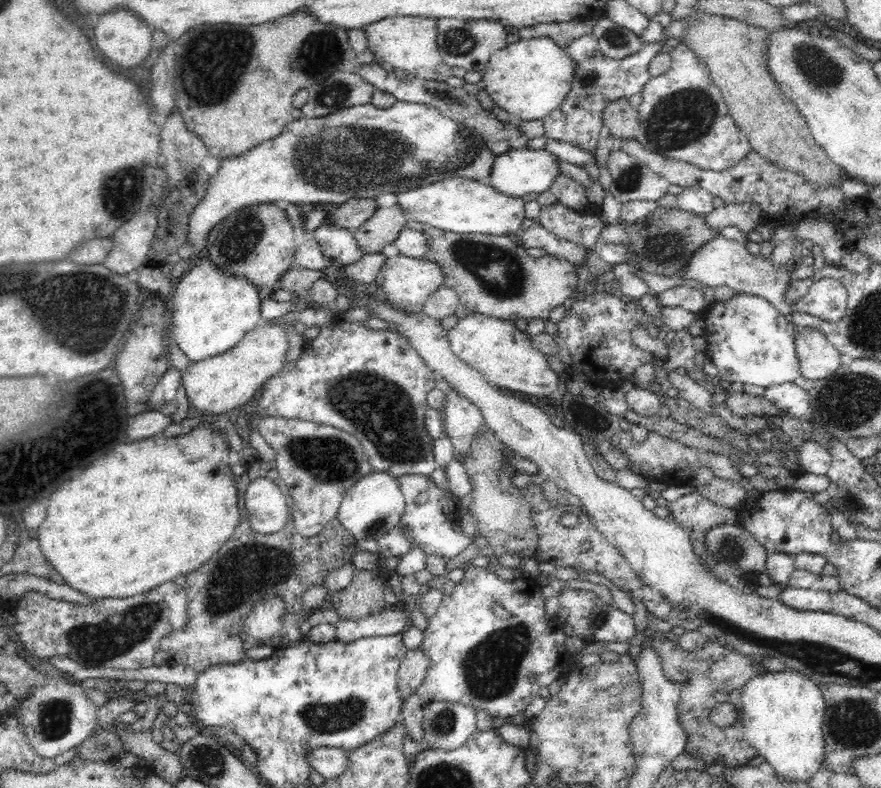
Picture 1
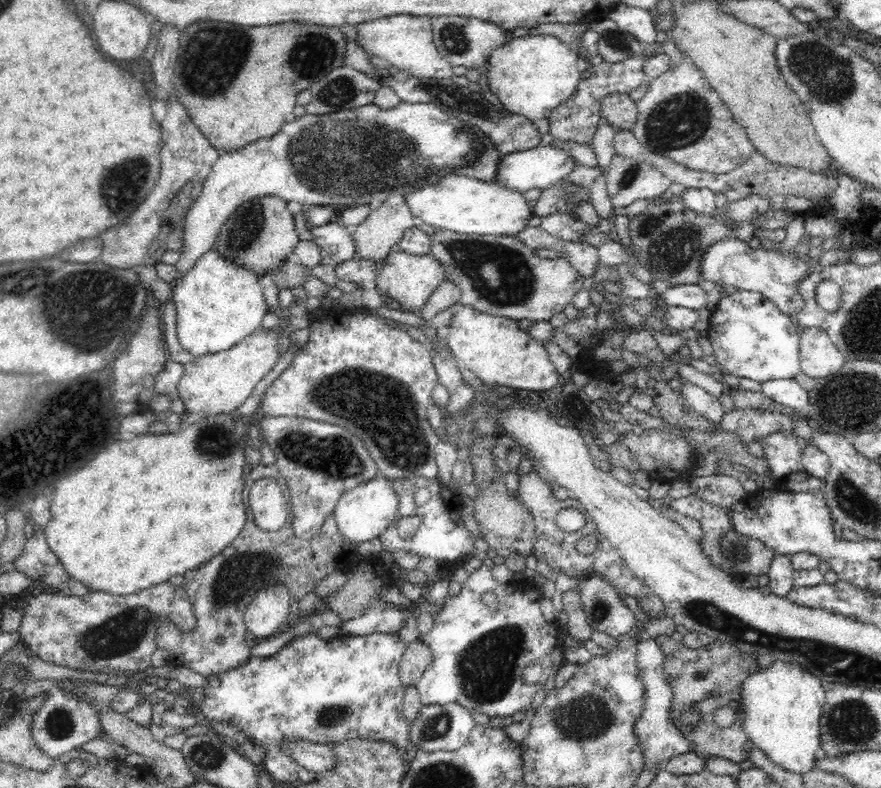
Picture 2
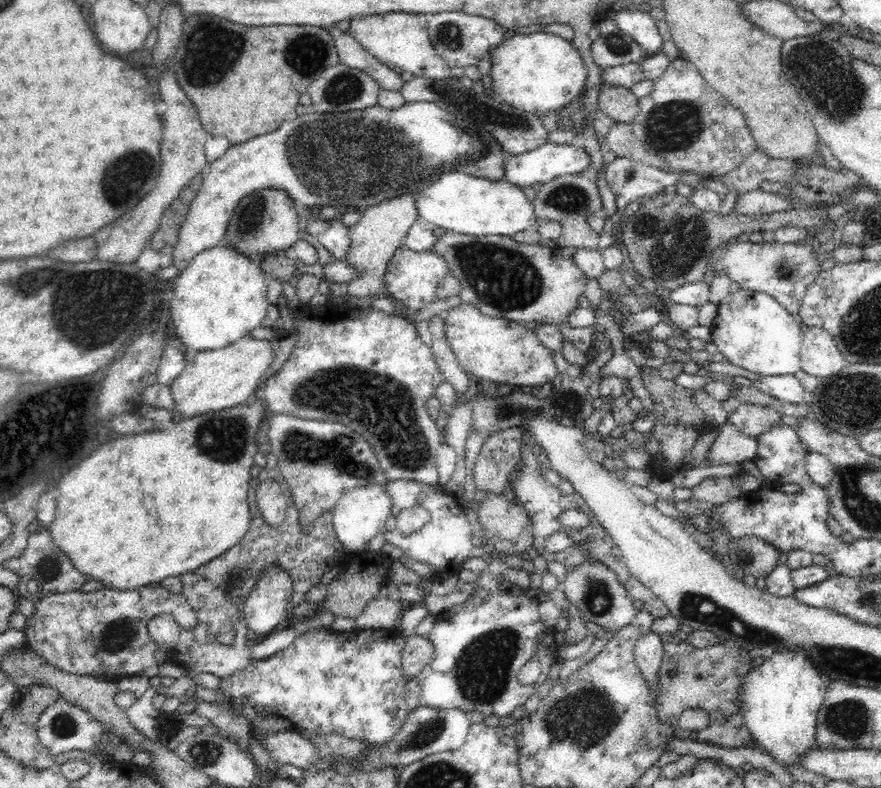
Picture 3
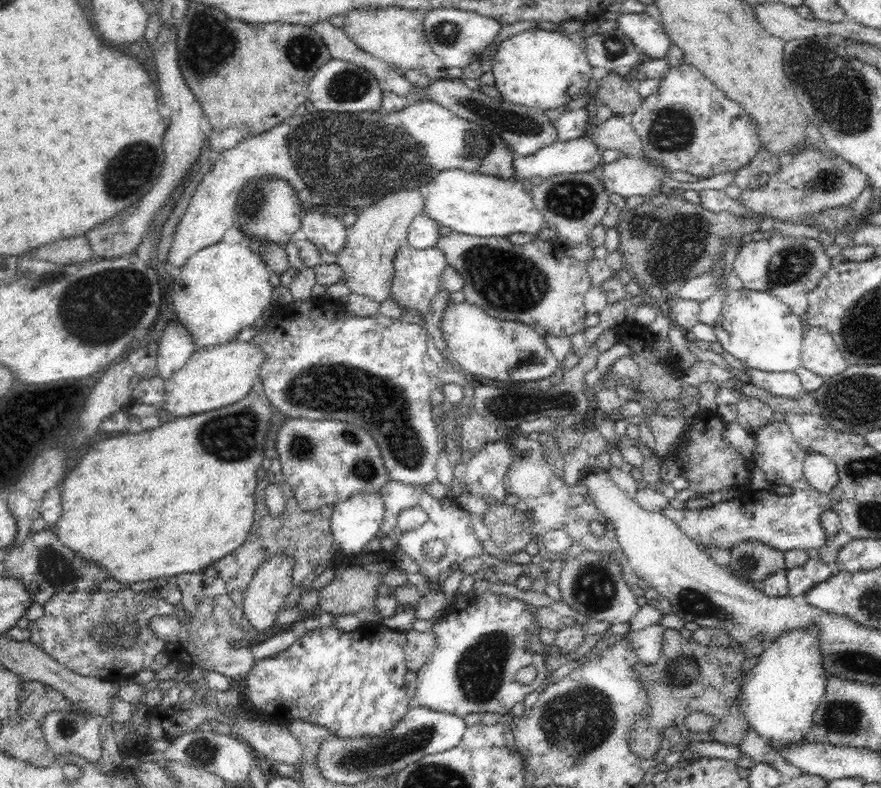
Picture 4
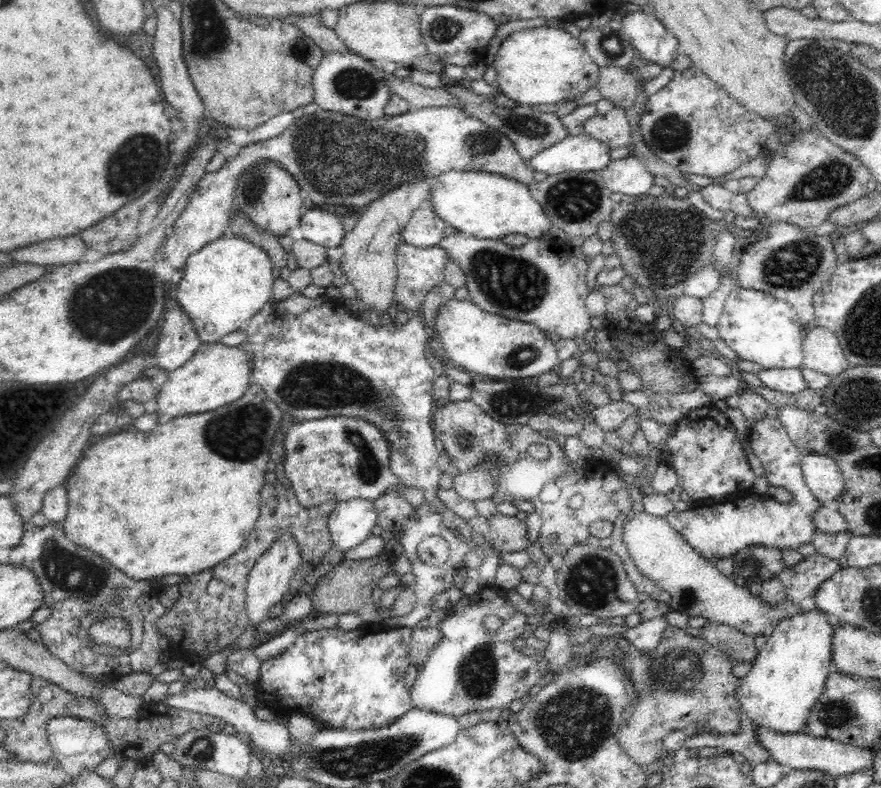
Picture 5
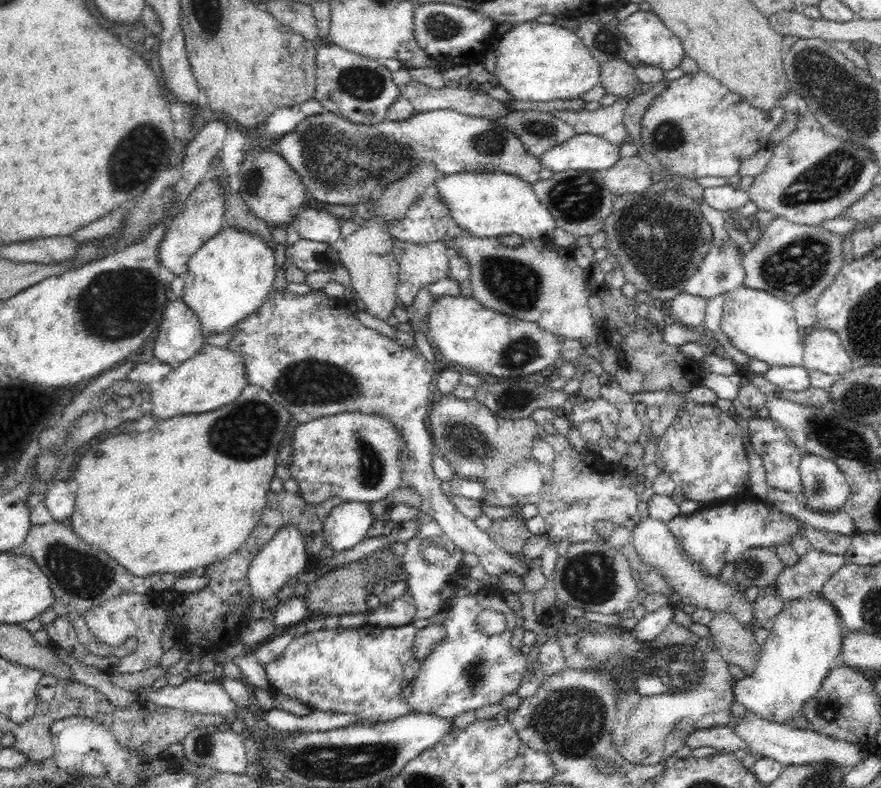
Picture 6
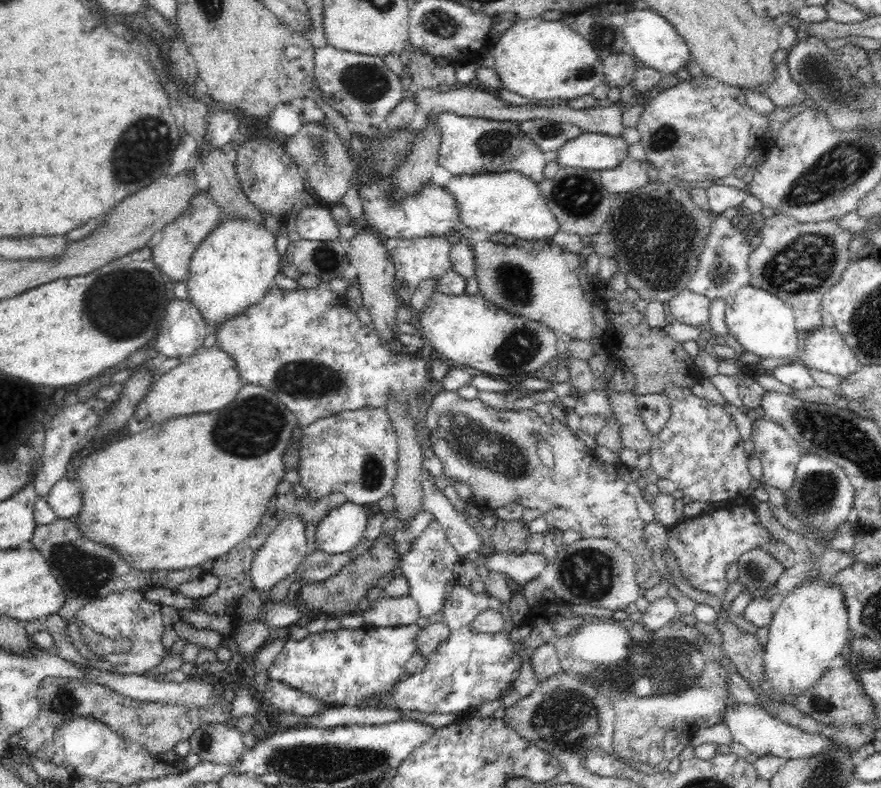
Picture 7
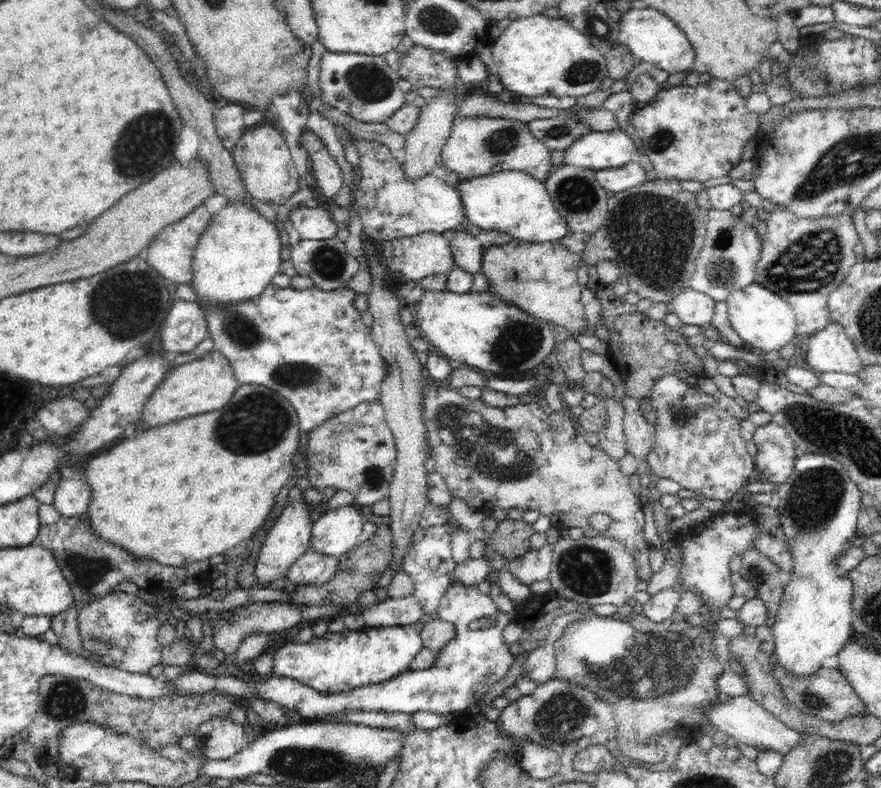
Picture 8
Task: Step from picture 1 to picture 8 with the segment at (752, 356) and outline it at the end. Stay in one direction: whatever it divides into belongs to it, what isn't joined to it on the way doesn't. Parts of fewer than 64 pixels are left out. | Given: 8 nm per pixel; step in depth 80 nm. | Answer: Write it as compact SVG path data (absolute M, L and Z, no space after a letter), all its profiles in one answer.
M750 284L744 289L731 292L725 301L727 302L729 325L741 338L743 347L761 354L780 352L784 346L791 344L796 336L796 314L790 304L760 284Z

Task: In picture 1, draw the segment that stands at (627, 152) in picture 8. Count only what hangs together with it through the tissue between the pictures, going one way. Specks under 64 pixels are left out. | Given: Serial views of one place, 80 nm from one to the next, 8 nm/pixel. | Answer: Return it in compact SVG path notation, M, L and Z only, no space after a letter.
M510 150L505 154L498 155L493 162L487 183L496 189L496 192L506 196L524 196L530 192L536 194L549 190L552 181L560 172L559 158L546 150Z

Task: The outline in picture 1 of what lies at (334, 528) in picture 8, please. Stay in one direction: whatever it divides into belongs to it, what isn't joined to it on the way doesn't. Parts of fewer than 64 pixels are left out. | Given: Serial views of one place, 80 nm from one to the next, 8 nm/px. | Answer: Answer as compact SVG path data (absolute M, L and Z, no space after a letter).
M370 472L358 480L344 495L337 513L337 520L348 533L359 540L380 539L393 530L402 519L406 507L405 498L399 488L399 480L388 472Z

